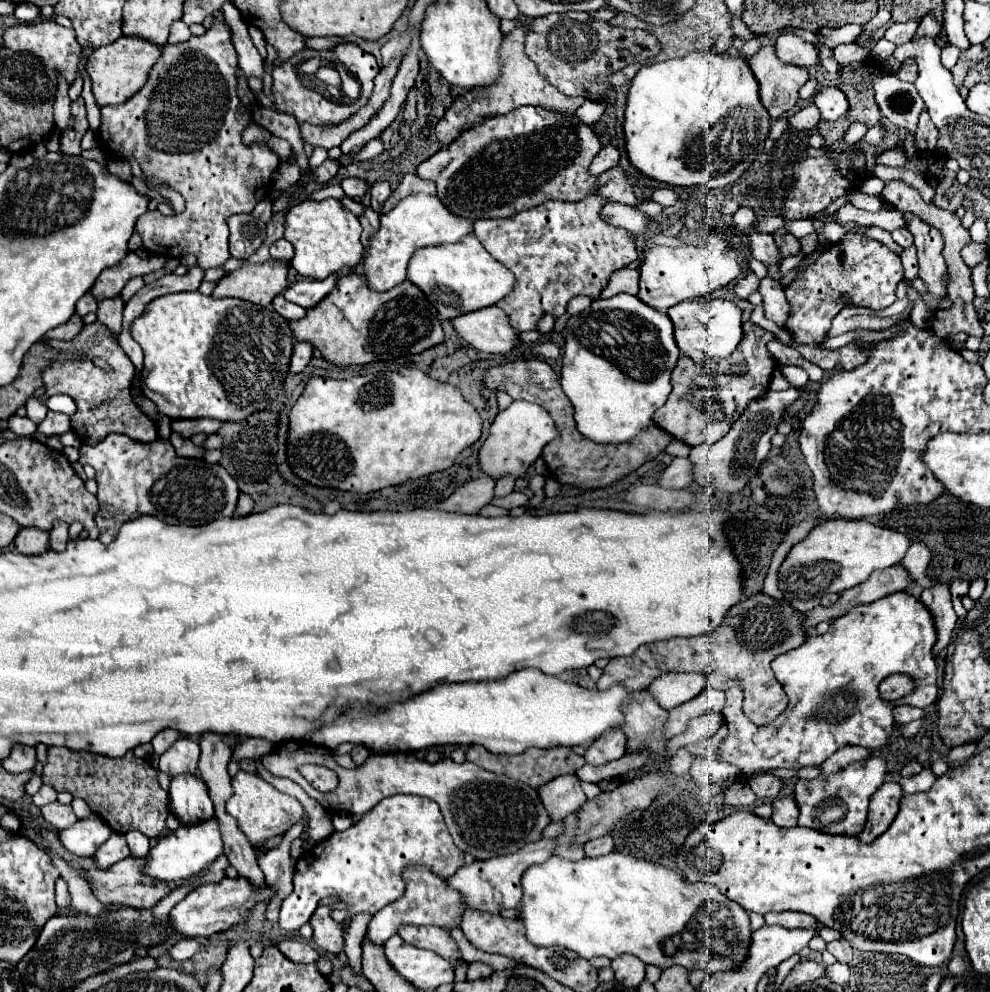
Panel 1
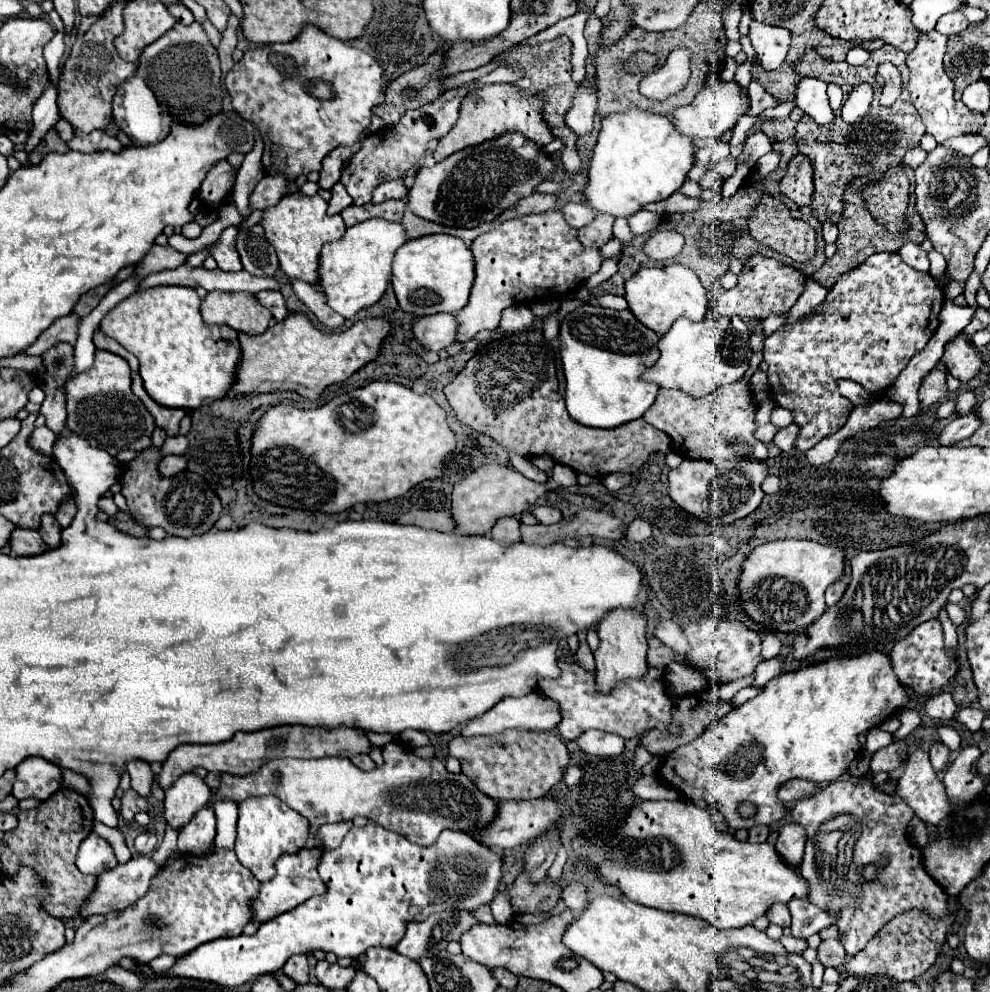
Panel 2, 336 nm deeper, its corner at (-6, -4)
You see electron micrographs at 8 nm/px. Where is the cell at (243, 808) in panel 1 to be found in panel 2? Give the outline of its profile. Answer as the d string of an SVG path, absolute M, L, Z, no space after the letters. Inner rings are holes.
M273 795L251 797L245 799L243 805L239 805L235 855L241 865L247 867L261 883L269 881L275 875L275 861L285 853L299 853L299 849L305 847L307 837L309 823Z

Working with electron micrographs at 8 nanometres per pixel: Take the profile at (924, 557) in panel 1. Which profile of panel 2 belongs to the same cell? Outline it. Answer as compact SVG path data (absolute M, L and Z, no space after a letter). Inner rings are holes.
M948 603L946 611L949 619L955 626L961 625L965 621L965 617L967 619L967 613L957 604Z

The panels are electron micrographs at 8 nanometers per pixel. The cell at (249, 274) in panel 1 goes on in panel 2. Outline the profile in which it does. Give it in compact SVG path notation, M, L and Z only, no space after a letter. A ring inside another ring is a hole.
M209 291L201 301L201 317L207 325L229 325L247 335L261 335L267 331L271 313L255 301L251 293L223 293Z

